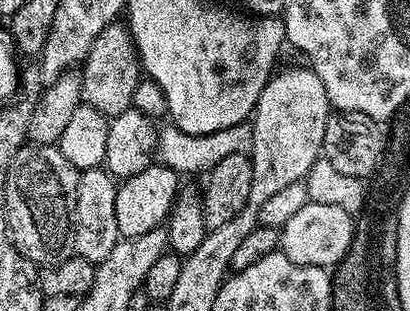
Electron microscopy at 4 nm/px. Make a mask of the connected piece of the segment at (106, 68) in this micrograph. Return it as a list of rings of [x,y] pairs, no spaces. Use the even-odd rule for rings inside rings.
[[[121,22],[109,23],[96,37],[92,49],[80,67],[82,76],[82,102],[85,106],[113,117],[133,108],[132,93],[136,93],[136,85],[140,78],[140,64],[138,50],[134,48],[134,41],[130,32]]]

